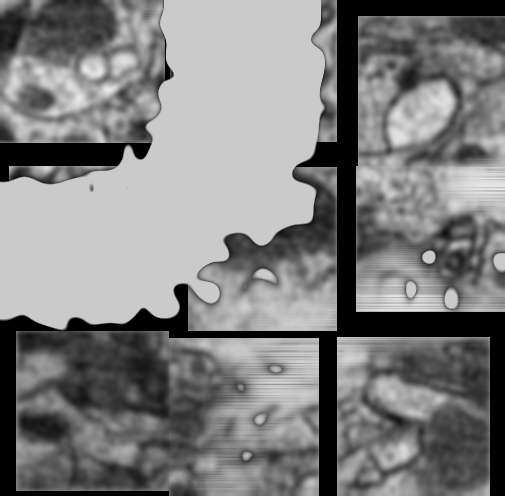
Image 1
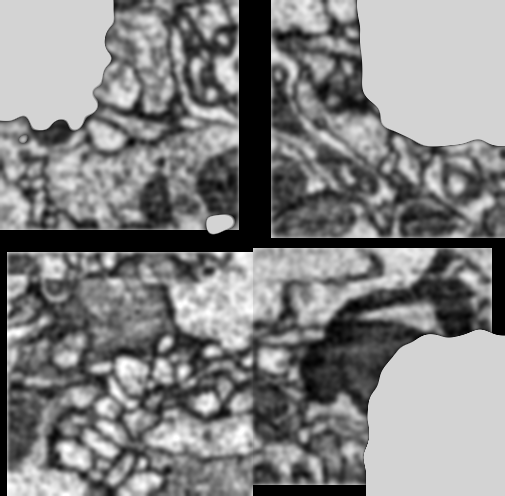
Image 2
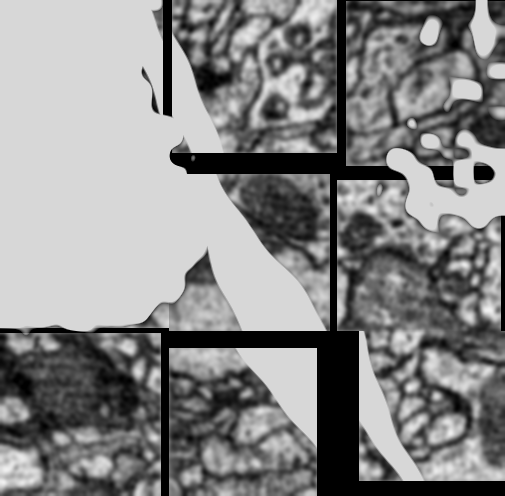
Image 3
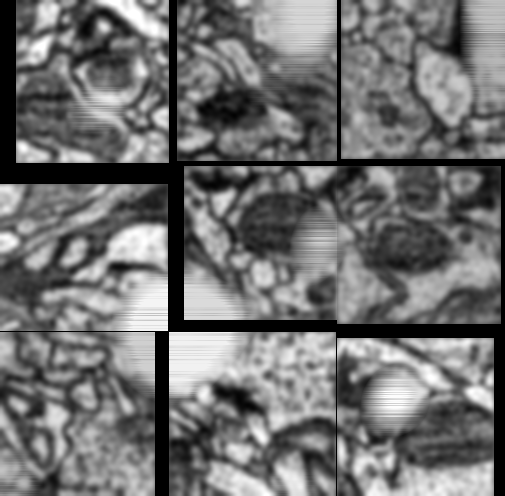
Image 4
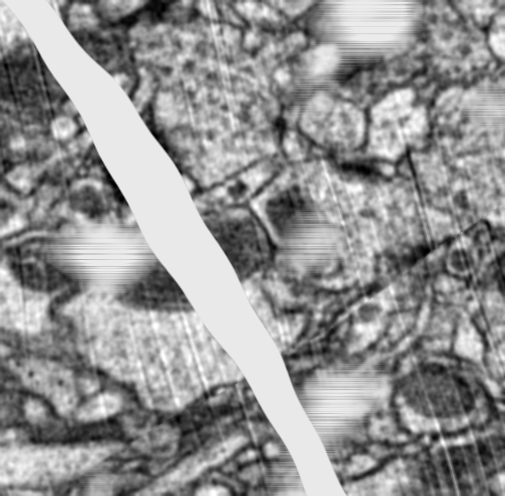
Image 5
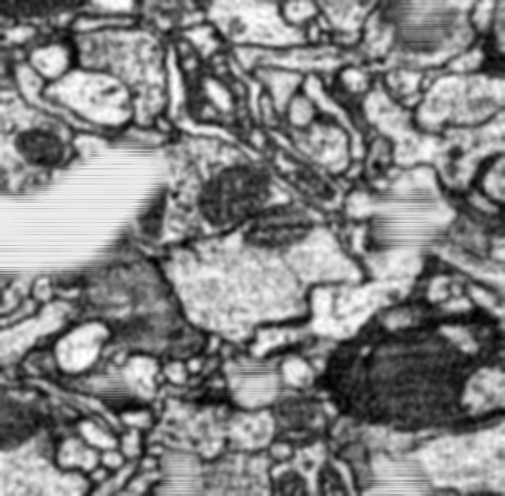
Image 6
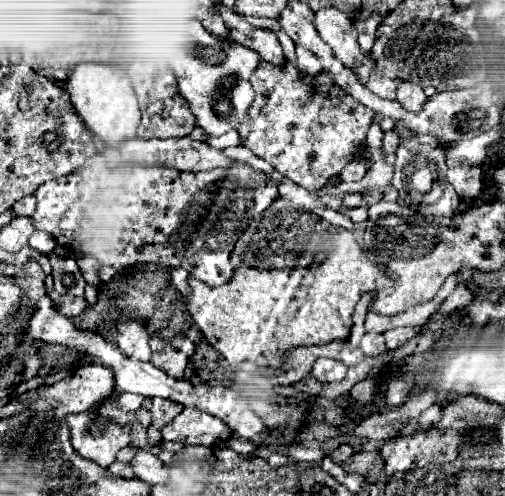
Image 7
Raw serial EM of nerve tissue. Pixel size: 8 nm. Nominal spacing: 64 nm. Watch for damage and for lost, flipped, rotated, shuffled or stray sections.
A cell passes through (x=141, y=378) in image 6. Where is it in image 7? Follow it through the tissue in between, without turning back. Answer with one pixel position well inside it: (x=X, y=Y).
(x=132, y=336)

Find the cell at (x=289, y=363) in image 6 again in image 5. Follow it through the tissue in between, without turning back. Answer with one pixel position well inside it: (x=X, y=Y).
(x=100, y=408)

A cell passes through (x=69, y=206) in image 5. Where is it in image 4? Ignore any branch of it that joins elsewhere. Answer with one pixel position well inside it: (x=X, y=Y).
(x=379, y=185)

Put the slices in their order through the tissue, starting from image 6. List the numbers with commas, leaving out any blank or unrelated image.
6, 2, 3, 1, 7, 4, 5

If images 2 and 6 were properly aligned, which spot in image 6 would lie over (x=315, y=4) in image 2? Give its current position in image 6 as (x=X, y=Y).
(x=279, y=15)

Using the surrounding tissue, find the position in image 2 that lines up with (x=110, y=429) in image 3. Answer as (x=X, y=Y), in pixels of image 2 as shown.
(x=344, y=411)

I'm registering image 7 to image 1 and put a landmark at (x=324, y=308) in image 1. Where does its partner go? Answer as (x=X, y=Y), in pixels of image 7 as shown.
(x=200, y=306)

